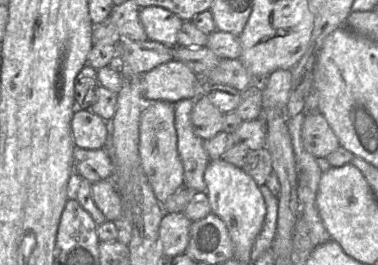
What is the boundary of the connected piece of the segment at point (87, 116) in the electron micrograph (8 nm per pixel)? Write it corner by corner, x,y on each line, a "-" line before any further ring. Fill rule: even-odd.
75,98
74,112
71,129
75,146
88,150
105,149
110,121
105,121
90,109
81,108

